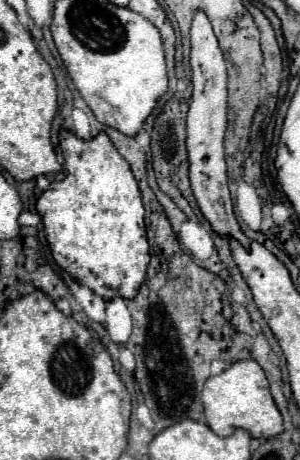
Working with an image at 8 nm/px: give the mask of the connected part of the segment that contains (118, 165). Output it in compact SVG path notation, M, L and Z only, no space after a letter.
M62 130L60 146L66 160L66 178L54 180L36 202L52 256L64 272L94 294L134 298L150 262L138 182L104 132L86 142Z

